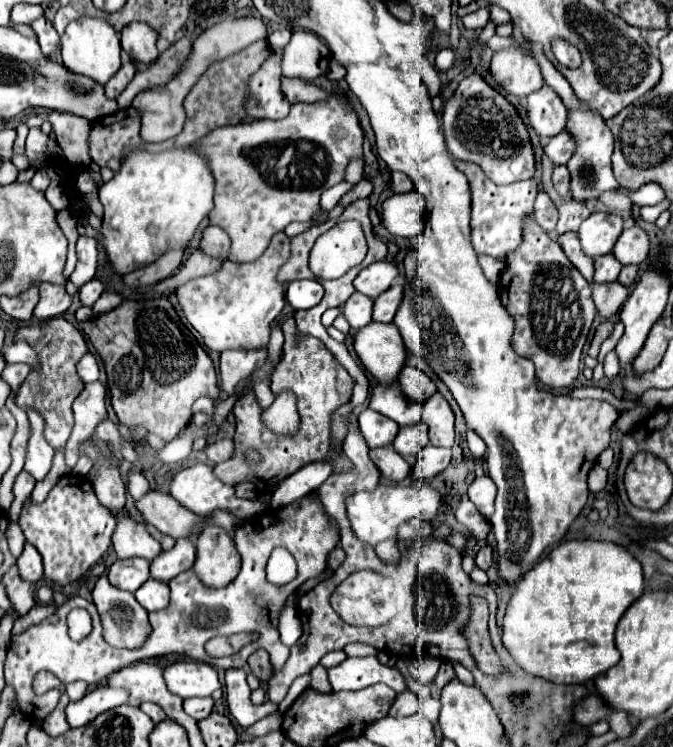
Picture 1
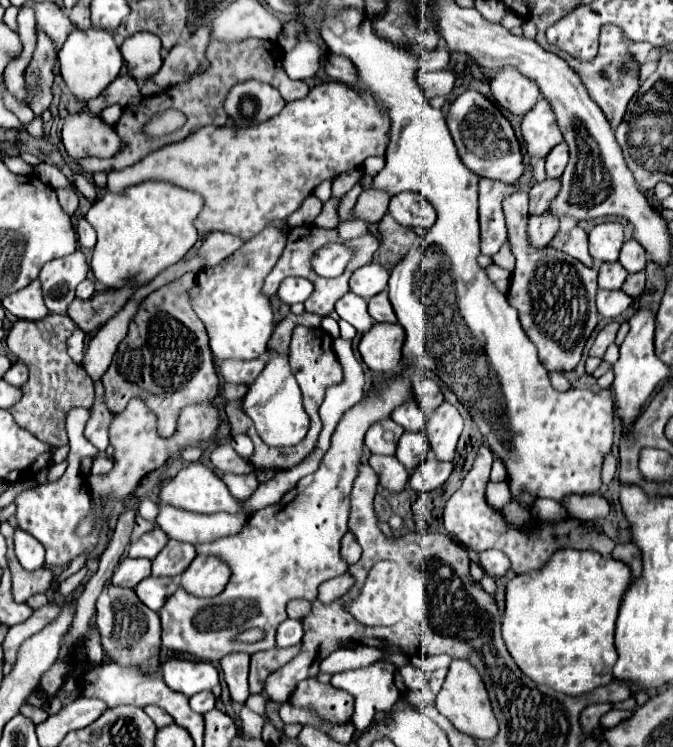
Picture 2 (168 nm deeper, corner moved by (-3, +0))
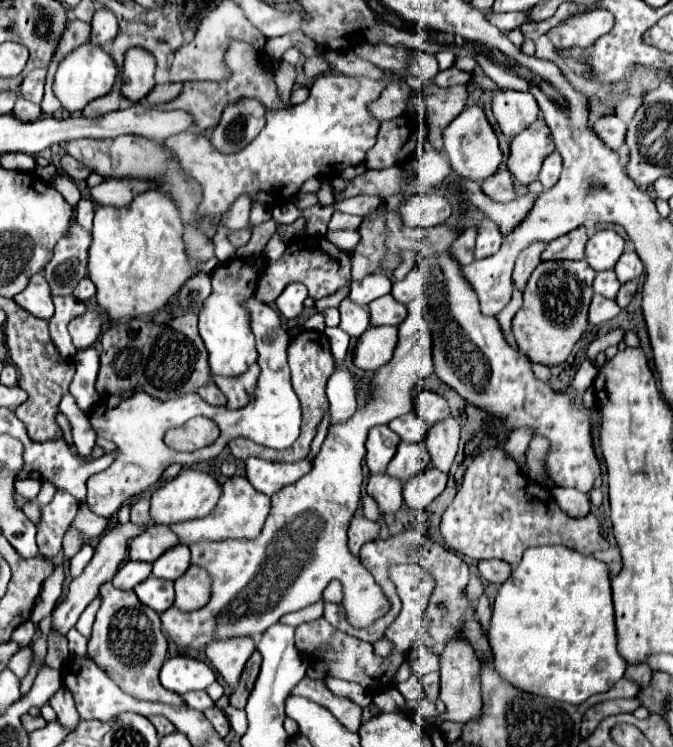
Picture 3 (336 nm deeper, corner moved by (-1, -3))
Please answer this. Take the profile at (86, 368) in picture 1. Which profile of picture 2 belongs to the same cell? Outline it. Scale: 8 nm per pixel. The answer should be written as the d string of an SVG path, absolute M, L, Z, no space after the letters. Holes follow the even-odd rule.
M76 330L68 338L68 354L76 364L82 364L84 360L84 332L82 330Z

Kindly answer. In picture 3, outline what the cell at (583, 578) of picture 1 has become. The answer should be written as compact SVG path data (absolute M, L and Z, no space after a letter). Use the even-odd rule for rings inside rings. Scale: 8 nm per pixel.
M562 545L526 549L520 565L496 595L488 639L494 669L506 683L572 705L608 691L628 667L616 649L606 563Z

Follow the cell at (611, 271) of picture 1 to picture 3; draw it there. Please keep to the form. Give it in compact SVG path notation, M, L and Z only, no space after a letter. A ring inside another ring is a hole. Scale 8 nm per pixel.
M608 269L608 271L596 273L592 287L594 287L594 293L598 293L606 299L616 299L616 293L620 289L620 281L616 279L616 273L612 269Z

